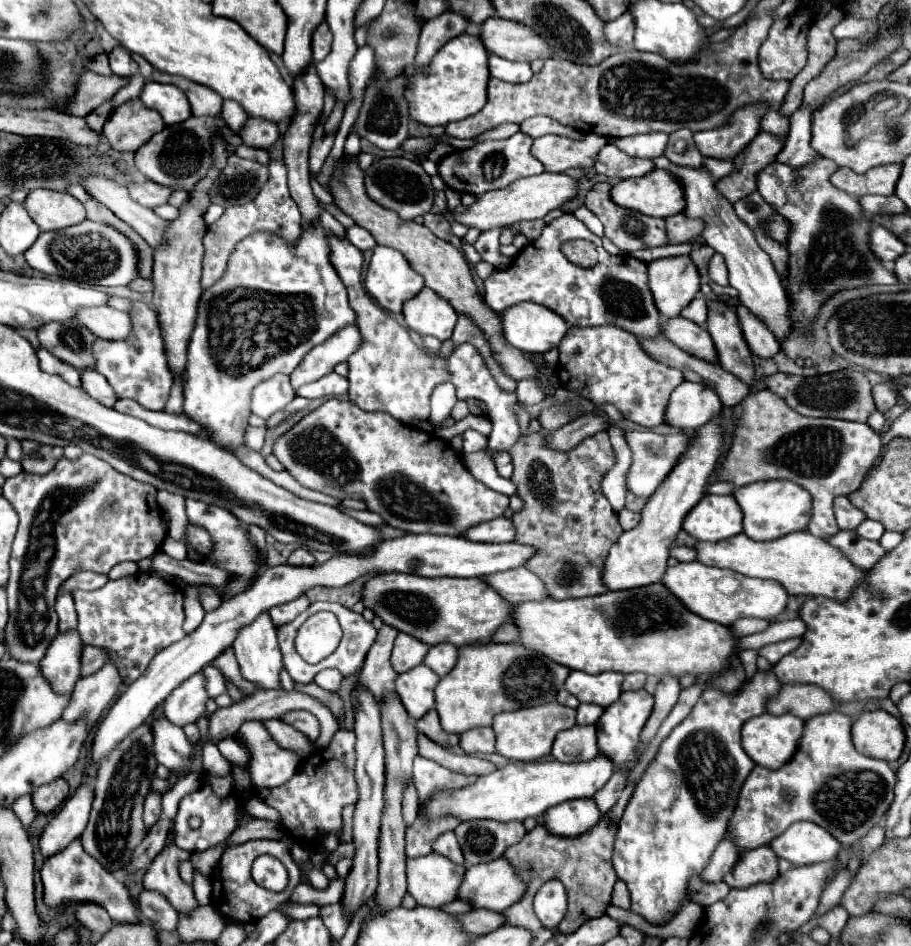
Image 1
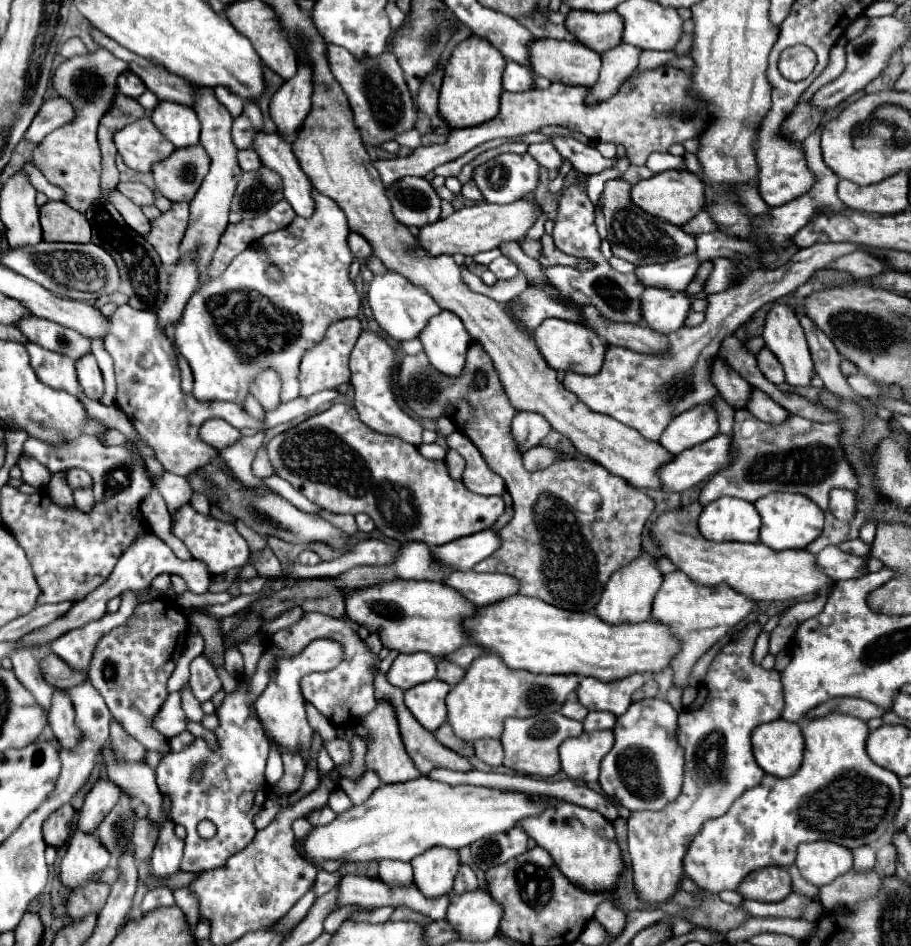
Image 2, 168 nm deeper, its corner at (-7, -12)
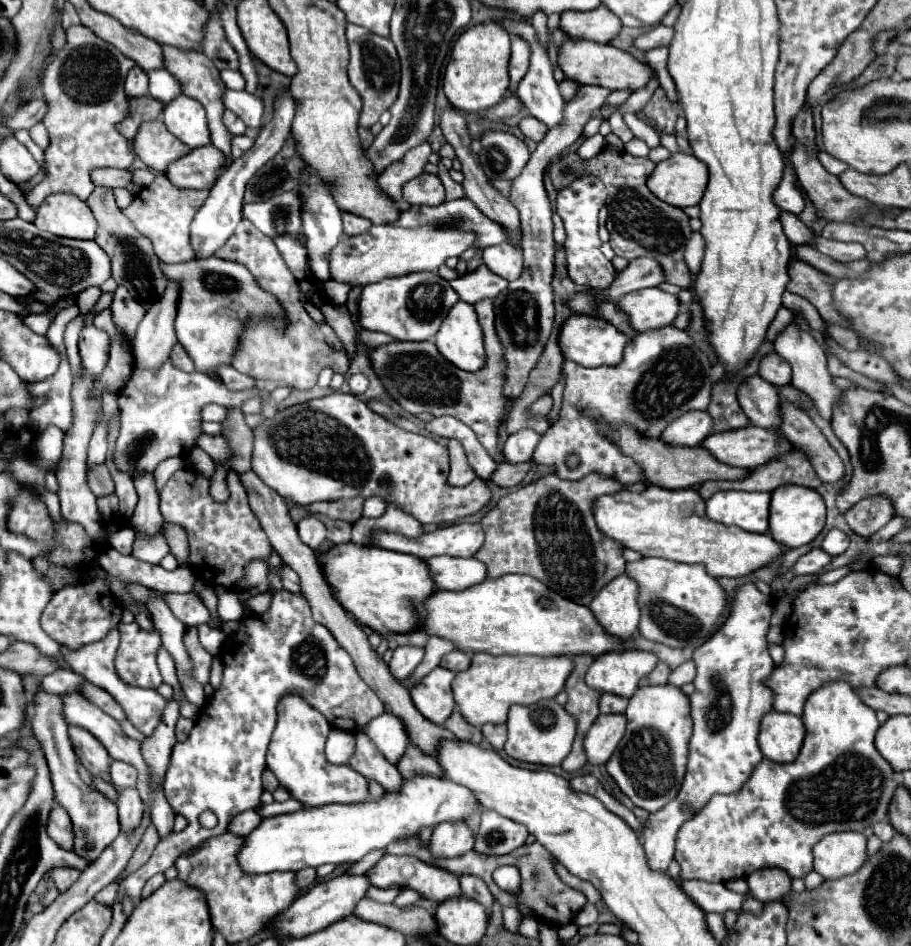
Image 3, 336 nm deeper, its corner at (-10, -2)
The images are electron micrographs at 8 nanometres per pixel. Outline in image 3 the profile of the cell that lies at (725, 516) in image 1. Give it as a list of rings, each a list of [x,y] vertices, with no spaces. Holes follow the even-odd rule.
[[[726,490],[716,492],[706,502],[706,514],[710,520],[734,524],[746,532],[768,532],[768,508],[770,494],[766,492],[740,492]]]

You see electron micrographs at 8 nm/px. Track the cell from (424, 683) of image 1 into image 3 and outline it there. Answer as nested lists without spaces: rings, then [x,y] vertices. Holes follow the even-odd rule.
[[[438,666],[428,676],[424,676],[418,686],[410,690],[414,706],[420,710],[424,718],[428,718],[434,724],[444,724],[456,708],[452,696],[454,676],[456,674],[452,670]]]

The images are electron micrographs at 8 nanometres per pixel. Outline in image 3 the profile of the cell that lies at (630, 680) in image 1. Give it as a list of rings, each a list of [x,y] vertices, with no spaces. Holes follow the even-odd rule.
[[[658,662],[658,666],[646,676],[640,680],[640,684],[666,684],[668,682],[668,676],[670,676],[670,668],[664,664],[664,662]]]

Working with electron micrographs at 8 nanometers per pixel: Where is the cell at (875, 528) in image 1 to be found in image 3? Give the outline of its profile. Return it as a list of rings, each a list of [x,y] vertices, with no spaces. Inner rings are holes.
[[[830,530],[822,542],[822,550],[828,552],[830,556],[838,556],[848,548],[848,544],[850,544],[850,538],[842,530]]]

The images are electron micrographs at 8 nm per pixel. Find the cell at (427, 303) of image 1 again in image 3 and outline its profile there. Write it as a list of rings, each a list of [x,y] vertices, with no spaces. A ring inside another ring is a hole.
[[[458,302],[444,318],[434,344],[440,354],[456,368],[476,372],[486,364],[484,334],[478,324],[478,316],[472,304]]]

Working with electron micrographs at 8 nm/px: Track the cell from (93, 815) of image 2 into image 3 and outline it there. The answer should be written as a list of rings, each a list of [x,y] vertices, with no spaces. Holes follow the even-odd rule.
[[[114,760],[110,766],[110,776],[116,788],[128,788],[128,786],[136,786],[138,770],[122,760]]]

